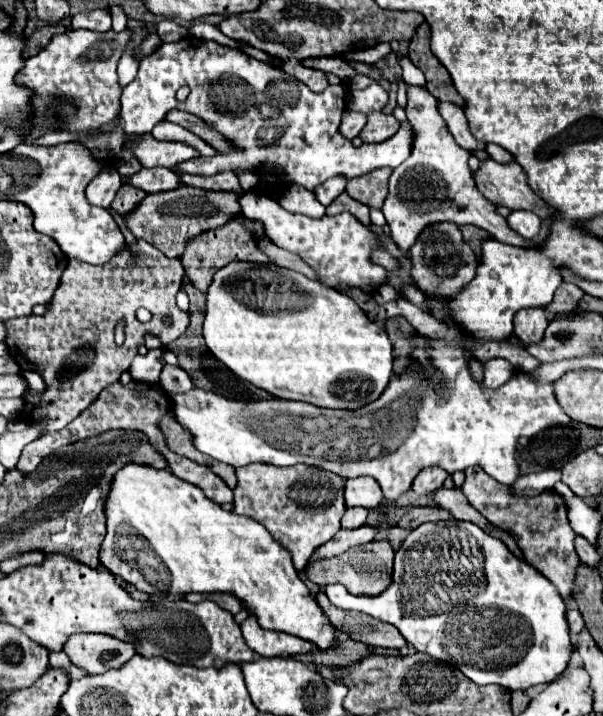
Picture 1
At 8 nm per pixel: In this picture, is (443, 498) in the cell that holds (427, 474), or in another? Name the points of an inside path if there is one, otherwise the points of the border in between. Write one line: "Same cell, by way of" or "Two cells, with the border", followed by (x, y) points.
Two cells, with the border (427, 496), (431, 495), (431, 493), (434, 493), (435, 491), (437, 491), (438, 488), (442, 487)

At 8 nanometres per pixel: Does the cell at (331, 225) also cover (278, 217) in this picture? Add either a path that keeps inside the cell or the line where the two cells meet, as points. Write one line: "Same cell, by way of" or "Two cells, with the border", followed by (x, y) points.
Same cell, by way of (328, 222), (304, 233)

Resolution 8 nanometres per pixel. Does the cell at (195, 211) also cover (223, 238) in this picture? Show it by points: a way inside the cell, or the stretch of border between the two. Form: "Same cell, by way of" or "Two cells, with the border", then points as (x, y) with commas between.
Two cells, with the border (180, 259), (184, 255), (186, 244), (193, 240), (193, 237), (198, 237), (201, 236), (201, 233), (221, 228), (229, 221), (234, 220)

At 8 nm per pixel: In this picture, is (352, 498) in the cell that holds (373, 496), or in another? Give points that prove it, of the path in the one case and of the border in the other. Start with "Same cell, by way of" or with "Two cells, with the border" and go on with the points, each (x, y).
Same cell, by way of (362, 497)

